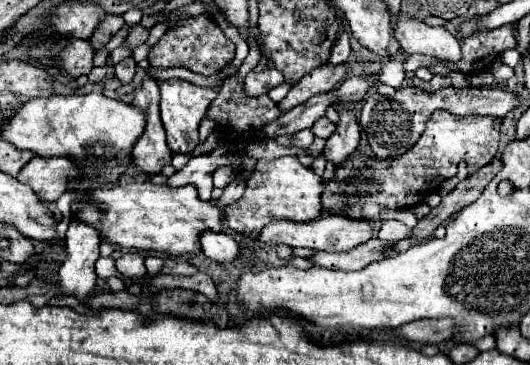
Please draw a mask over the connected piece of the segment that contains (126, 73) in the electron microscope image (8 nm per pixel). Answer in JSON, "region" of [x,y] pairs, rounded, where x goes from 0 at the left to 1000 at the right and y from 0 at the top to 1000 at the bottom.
{"region":[[[240,156],[232,167],[225,167],[213,189],[217,189],[217,211],[228,222],[228,227],[247,227],[251,205],[255,205],[255,184],[258,173],[251,167],[251,156]]]}

